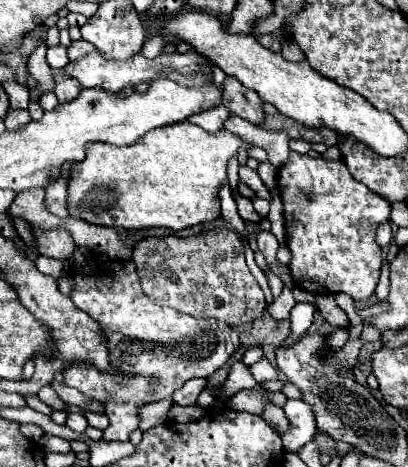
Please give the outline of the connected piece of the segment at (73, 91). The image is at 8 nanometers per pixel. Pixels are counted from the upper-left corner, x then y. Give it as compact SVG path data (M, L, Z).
M69 77L61 79L57 85L55 85L55 95L59 99L59 103L69 103L73 99L77 99L81 87L77 85L77 81L71 81Z

